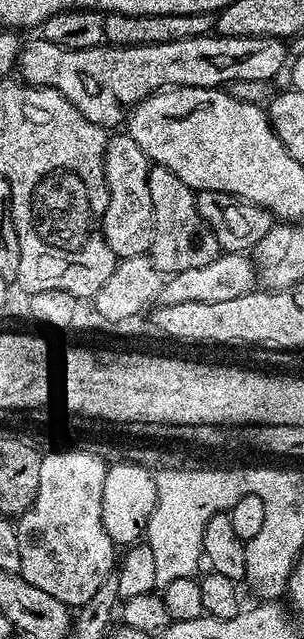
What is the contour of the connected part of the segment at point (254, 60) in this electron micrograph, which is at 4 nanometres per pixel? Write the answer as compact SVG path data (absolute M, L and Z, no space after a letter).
M208 34L197 38L185 38L185 42L161 42L149 46L100 46L85 50L65 50L53 46L53 42L36 38L22 45L19 50L17 76L25 84L36 84L42 88L56 88L62 96L89 122L104 130L111 130L114 124L121 125L129 110L157 92L169 88L217 88L237 78L261 78L274 81L279 71L288 63L287 48L278 36L220 36Z

